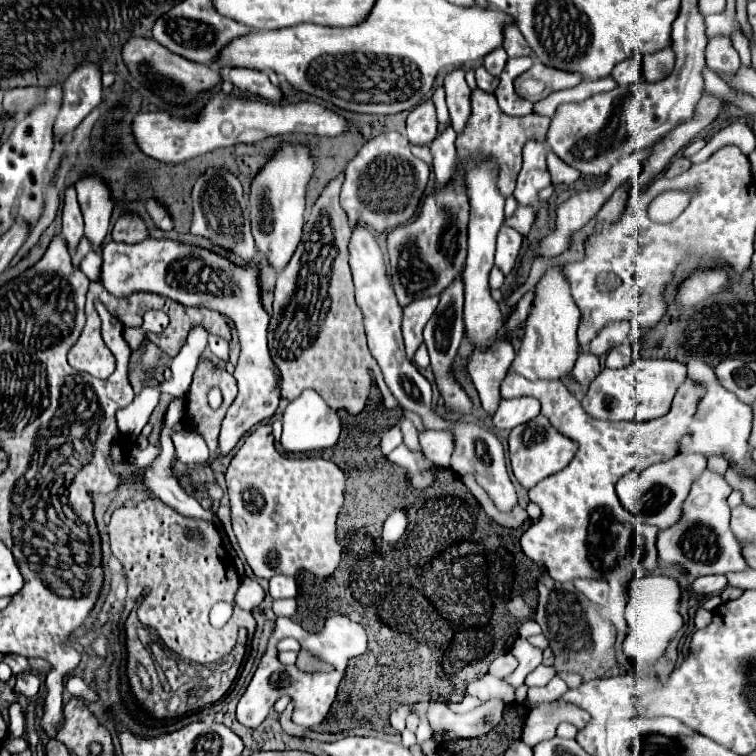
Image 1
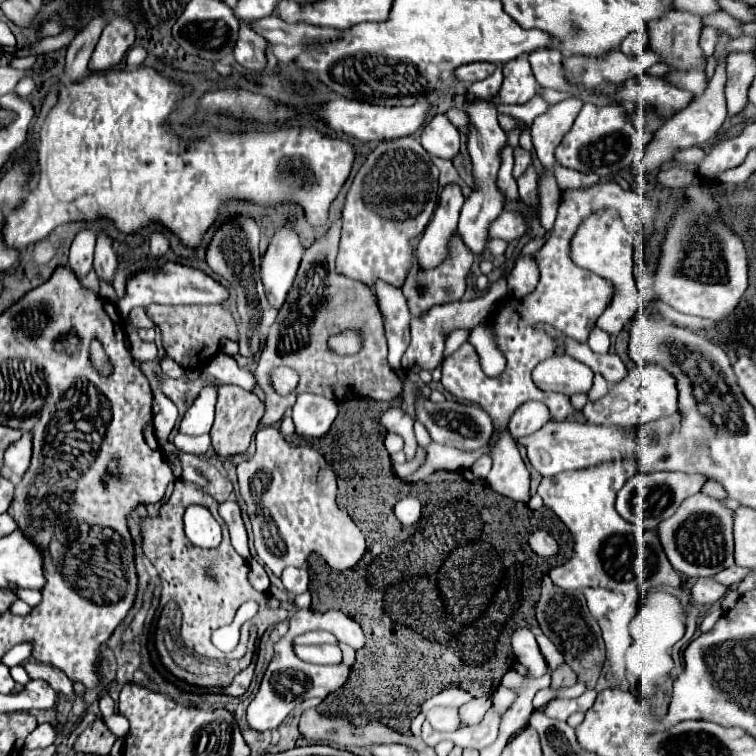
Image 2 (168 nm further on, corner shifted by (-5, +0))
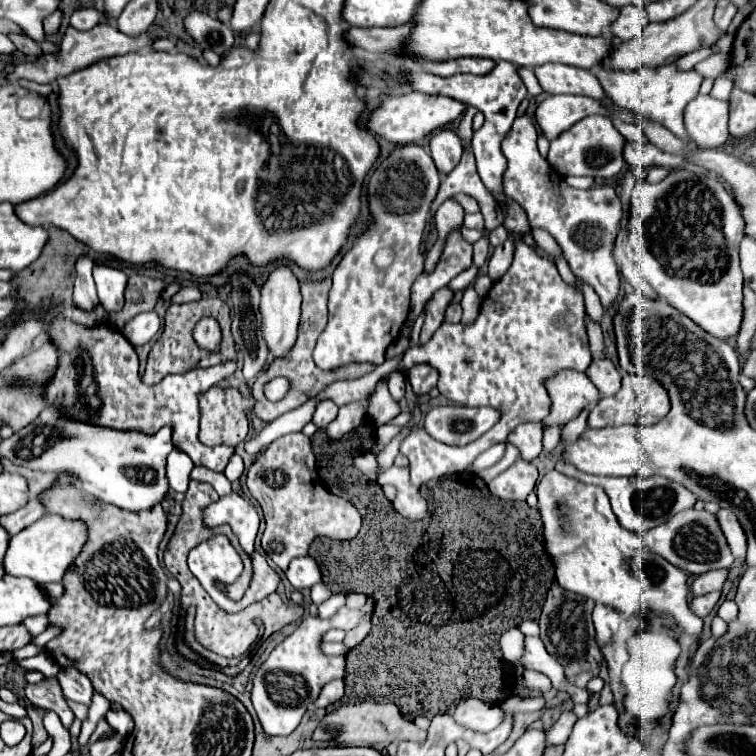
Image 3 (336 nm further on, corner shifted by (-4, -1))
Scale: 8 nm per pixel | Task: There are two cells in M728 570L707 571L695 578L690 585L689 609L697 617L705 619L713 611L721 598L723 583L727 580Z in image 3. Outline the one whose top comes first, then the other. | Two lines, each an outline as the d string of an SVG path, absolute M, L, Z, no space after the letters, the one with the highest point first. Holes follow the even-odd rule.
M717 569L697 576L690 585L690 596L695 598L700 595L707 595L707 593L712 591L722 591L728 572L725 569Z
M712 591L707 593L707 595L700 595L695 598L689 598L689 609L693 611L697 617L701 617L701 619L705 619L709 613L713 611L715 605L717 605L718 601L721 598L720 591Z

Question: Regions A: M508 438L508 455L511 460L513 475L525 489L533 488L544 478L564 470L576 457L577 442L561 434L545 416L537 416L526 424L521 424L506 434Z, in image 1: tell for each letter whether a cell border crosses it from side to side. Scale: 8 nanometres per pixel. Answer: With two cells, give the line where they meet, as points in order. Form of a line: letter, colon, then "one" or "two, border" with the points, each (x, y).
A: one

